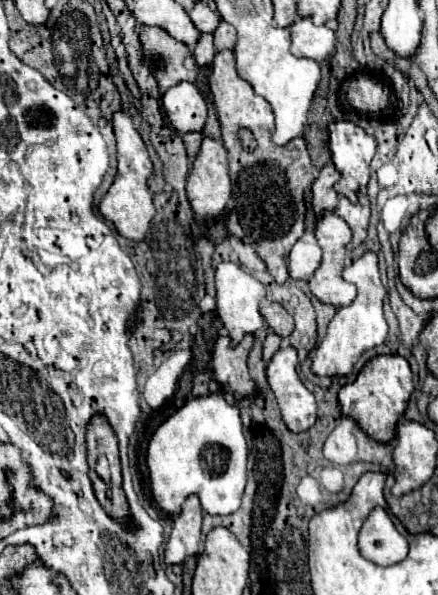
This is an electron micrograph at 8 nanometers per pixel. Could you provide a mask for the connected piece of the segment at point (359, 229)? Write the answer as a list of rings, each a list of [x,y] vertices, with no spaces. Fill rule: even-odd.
[[[358,194],[358,204],[352,204],[346,196],[340,196],[338,208],[334,210],[352,230],[352,242],[350,248],[356,248],[364,242],[366,230],[368,230],[368,218],[370,218],[370,200],[366,194]]]

